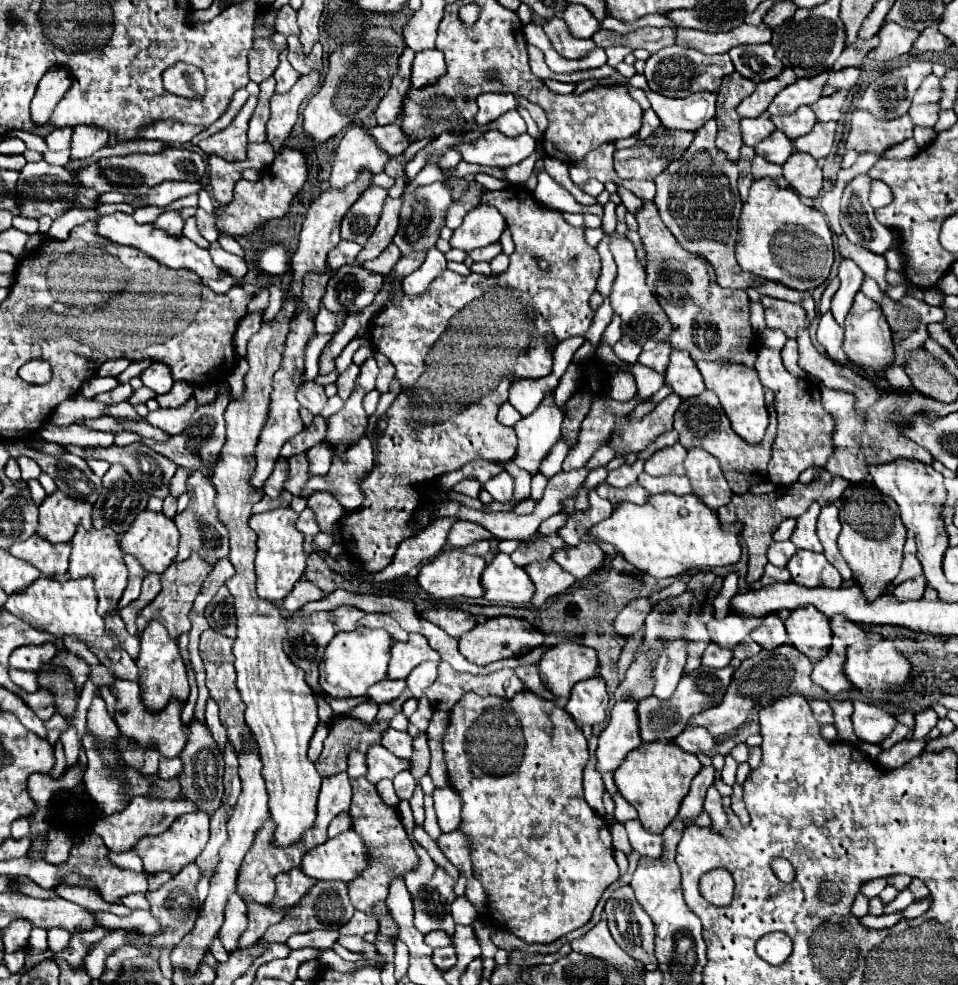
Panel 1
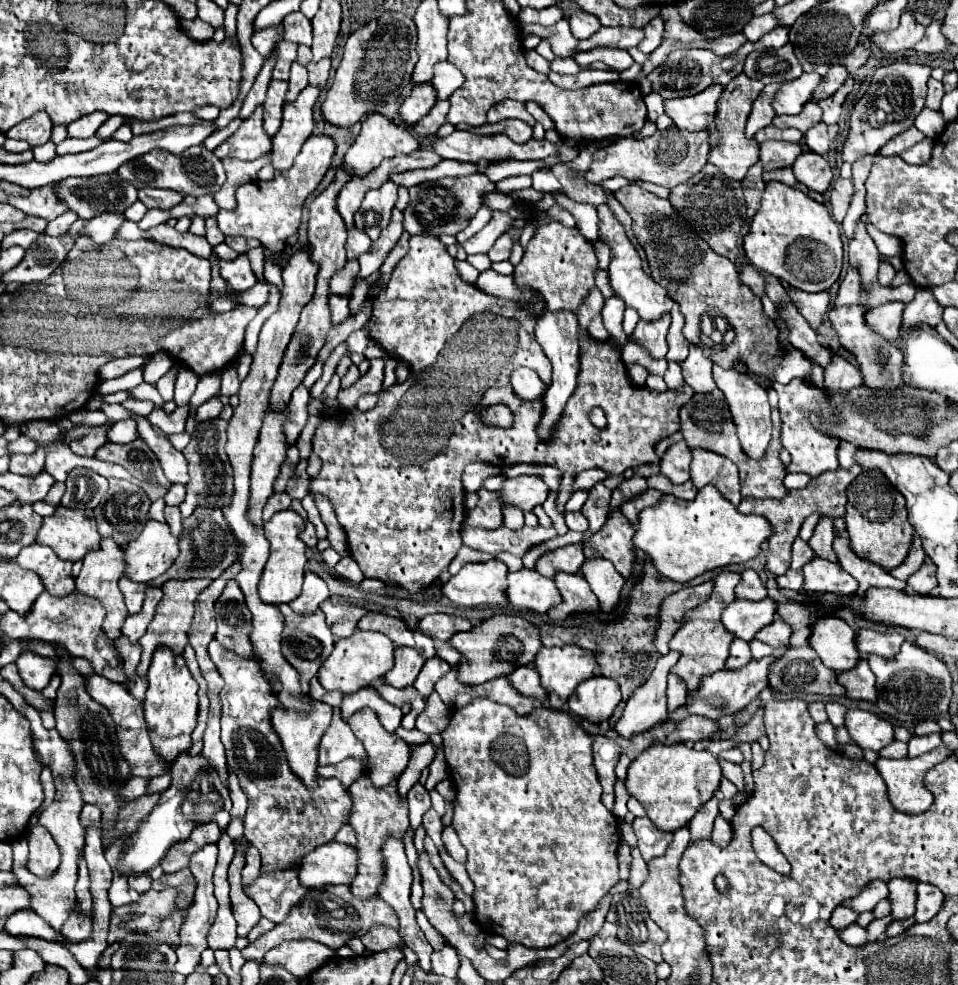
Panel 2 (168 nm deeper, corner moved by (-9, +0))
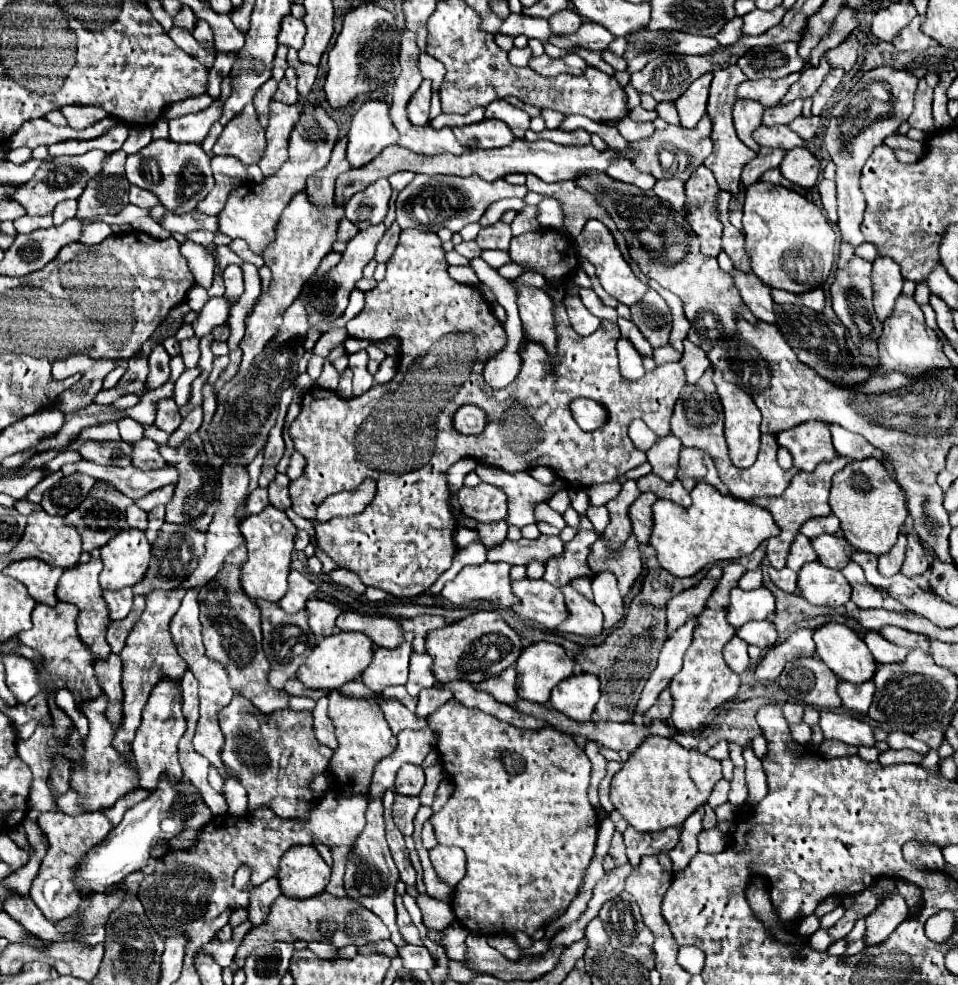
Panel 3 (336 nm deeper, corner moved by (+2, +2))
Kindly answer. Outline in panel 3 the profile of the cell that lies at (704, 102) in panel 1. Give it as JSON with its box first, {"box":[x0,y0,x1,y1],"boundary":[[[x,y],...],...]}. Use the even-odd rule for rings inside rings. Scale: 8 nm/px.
{"box":[675,73,713,129],"boundary":[[[705,73],[675,101],[681,125],[691,129],[697,125],[697,121],[707,113],[707,97],[709,97],[709,85],[711,85],[713,73]]]}

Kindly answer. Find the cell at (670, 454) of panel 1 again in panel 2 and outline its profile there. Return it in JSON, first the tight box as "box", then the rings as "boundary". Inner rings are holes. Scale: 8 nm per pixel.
{"box":[660,441,690,483],"boundary":[[[678,441],[660,459],[660,473],[666,475],[672,483],[686,483],[690,479],[690,463],[690,447],[686,445],[686,441]]]}

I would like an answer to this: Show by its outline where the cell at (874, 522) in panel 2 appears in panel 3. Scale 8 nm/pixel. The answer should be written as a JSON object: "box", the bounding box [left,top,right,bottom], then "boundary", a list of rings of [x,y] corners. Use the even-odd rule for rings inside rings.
{"box":[829,459,907,555],"boundary":[[[879,459],[851,461],[839,473],[835,473],[831,481],[829,505],[833,515],[841,519],[841,531],[847,541],[851,541],[851,545],[859,551],[873,555],[883,555],[895,545],[899,529],[907,519],[905,493]]]}

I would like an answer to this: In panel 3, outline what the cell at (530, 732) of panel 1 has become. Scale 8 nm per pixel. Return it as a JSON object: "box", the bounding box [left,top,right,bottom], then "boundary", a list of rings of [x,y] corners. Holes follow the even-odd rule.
{"box":[429,699,599,933],"boundary":[[[451,699],[443,707],[439,707],[431,717],[429,717],[429,727],[433,727],[439,733],[439,745],[437,751],[441,753],[443,767],[447,775],[451,777],[455,791],[445,803],[445,807],[429,817],[435,837],[439,845],[455,845],[461,847],[467,855],[467,873],[459,881],[459,885],[453,891],[453,911],[459,919],[459,923],[465,929],[471,929],[473,933],[535,933],[549,917],[557,915],[559,909],[567,909],[573,897],[579,893],[579,885],[585,877],[585,871],[593,859],[593,849],[597,841],[597,829],[599,829],[599,817],[593,809],[593,805],[587,799],[587,787],[589,787],[589,773],[591,773],[591,763],[583,749],[573,741],[571,735],[565,735],[553,727],[547,727],[543,731],[525,731],[517,729],[513,725],[507,725],[495,717],[487,717],[485,713],[479,713],[479,709],[467,709],[465,705],[459,705],[459,701]]]}

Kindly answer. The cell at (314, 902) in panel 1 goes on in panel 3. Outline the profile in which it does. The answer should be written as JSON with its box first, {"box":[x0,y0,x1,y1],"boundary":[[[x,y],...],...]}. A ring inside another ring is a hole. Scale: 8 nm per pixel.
{"box":[235,893,389,967],"boundary":[[[319,893],[315,897],[307,897],[307,899],[289,899],[289,897],[279,897],[273,905],[271,911],[267,915],[267,919],[263,921],[263,925],[253,927],[241,947],[237,949],[235,955],[235,963],[239,963],[239,967],[243,965],[245,957],[255,949],[261,947],[265,943],[271,941],[287,941],[287,943],[295,943],[297,939],[303,941],[323,941],[323,943],[331,943],[335,947],[347,947],[347,945],[367,945],[379,939],[389,939],[389,931],[387,927],[379,921],[379,917],[375,917],[369,909],[363,909],[363,905],[359,905],[355,899],[351,897],[333,897],[329,893]]]}

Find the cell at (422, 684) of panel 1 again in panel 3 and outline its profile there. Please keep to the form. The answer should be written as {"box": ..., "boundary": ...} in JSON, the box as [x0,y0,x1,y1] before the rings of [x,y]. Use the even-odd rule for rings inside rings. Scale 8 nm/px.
{"box":[407,653,437,695],"boundary":[[[413,653],[411,655],[411,665],[409,665],[409,681],[407,681],[407,691],[409,695],[419,695],[421,689],[425,687],[435,687],[437,681],[431,673],[431,657],[427,653]]]}

